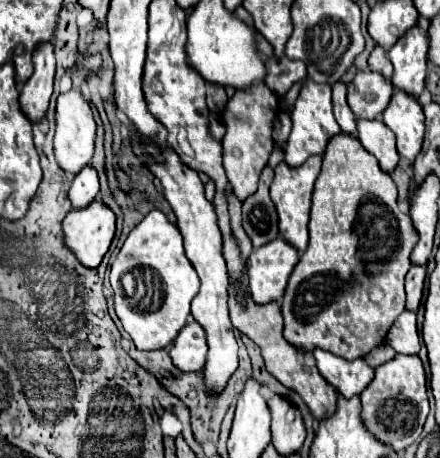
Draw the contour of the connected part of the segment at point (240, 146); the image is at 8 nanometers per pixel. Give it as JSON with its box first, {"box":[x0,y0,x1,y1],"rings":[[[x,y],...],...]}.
{"box":[221,84,279,202],"rings":[[[257,84],[251,90],[235,92],[225,112],[221,114],[227,126],[227,134],[223,138],[223,166],[229,176],[231,190],[239,202],[245,202],[249,194],[257,192],[259,174],[267,166],[269,156],[273,152],[271,130],[273,130],[273,120],[277,118],[277,112],[279,112],[277,96],[265,84]]]}

